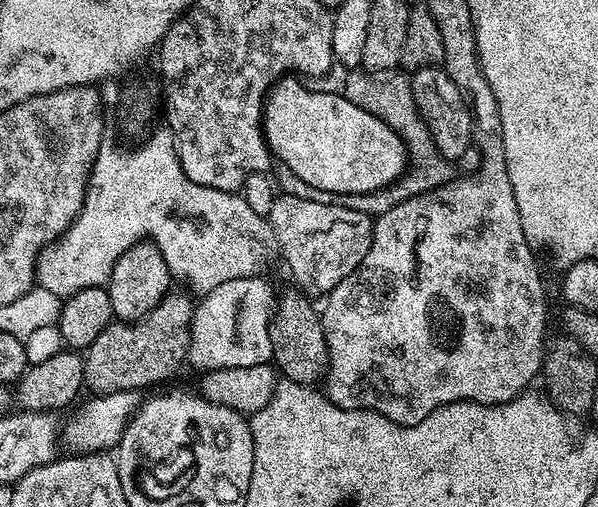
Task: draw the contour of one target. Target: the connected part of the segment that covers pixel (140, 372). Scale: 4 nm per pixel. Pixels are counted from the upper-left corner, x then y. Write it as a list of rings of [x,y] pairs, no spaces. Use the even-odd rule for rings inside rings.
[[[171,290],[166,293],[165,298],[142,320],[133,322],[111,322],[92,342],[84,349],[82,365],[84,366],[83,385],[91,388],[94,396],[107,396],[124,390],[150,390],[155,386],[162,386],[165,380],[170,380],[178,372],[178,367],[188,360],[188,349],[190,346],[190,323],[194,317],[195,301],[189,300],[182,292]]]

